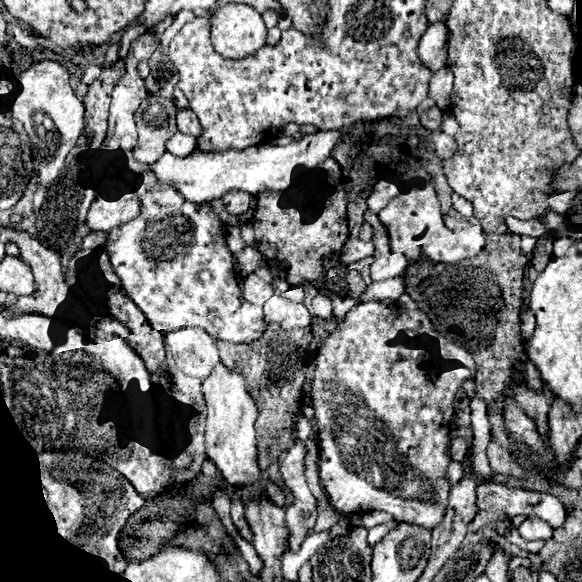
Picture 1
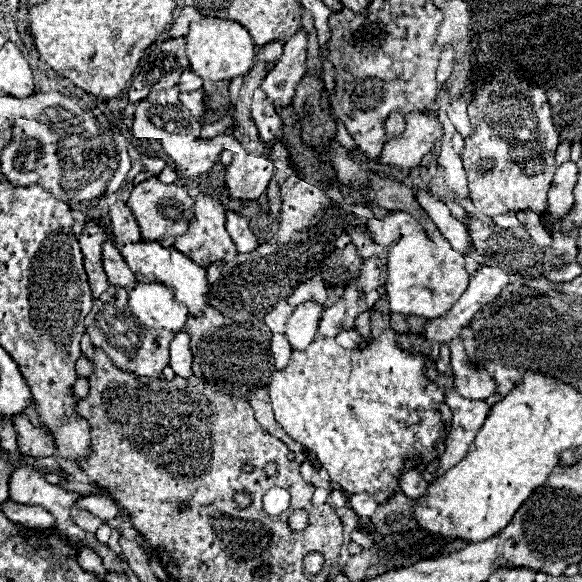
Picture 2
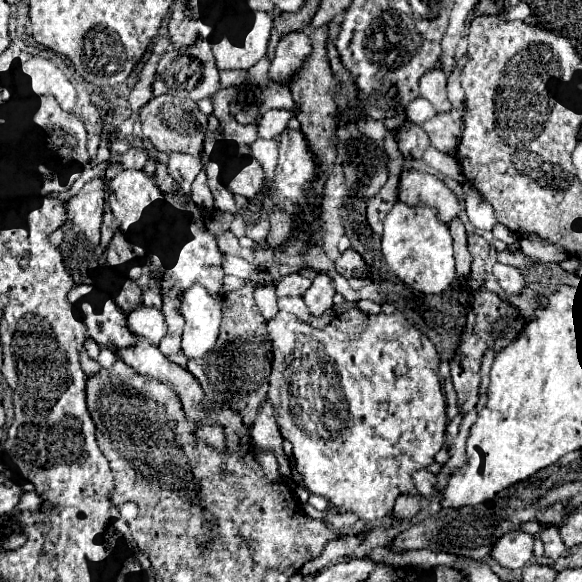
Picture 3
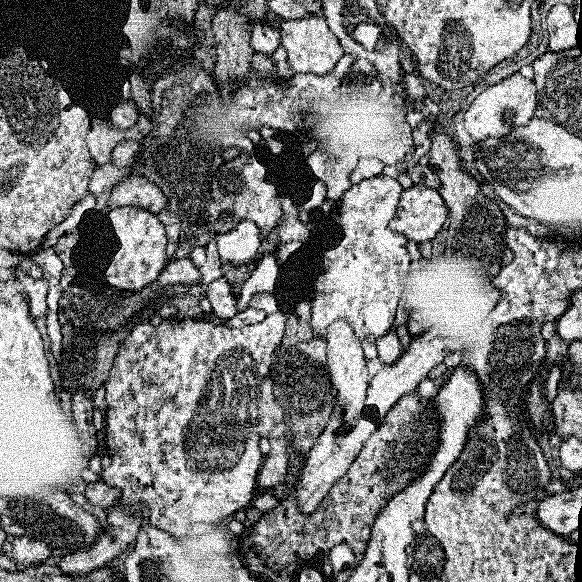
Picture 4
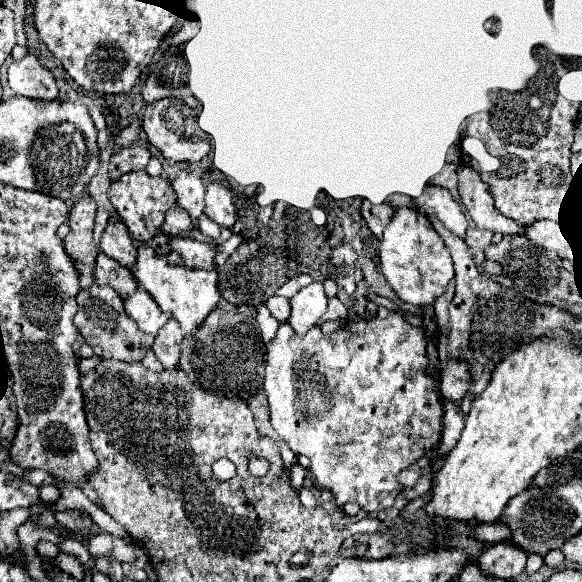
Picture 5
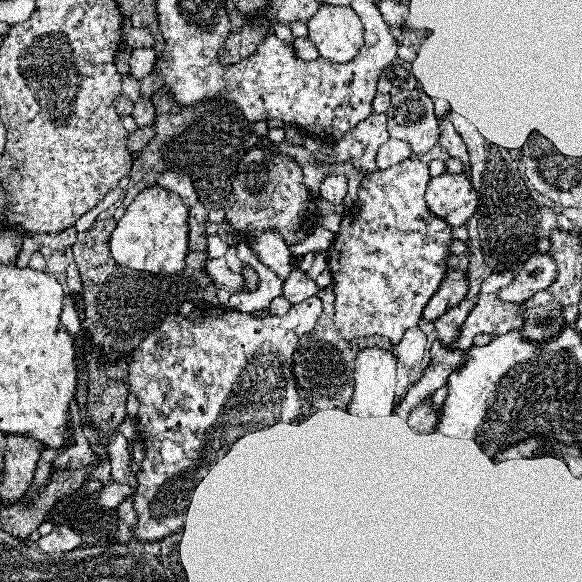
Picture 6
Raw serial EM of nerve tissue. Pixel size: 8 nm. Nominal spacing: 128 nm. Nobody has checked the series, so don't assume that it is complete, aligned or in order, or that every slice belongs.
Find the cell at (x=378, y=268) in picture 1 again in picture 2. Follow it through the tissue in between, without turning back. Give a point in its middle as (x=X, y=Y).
(x=302, y=327)

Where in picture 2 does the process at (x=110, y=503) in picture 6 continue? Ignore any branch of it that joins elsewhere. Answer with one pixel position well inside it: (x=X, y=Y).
(x=412, y=484)

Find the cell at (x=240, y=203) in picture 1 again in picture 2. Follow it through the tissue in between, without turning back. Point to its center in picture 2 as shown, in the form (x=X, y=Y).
(x=247, y=177)

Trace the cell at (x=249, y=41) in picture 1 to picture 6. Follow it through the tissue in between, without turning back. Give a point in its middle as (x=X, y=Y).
(x=336, y=31)

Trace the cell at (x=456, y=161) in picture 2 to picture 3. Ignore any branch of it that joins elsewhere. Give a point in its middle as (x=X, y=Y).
(x=480, y=212)

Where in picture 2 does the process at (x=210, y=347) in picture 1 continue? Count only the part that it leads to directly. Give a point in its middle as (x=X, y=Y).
(x=155, y=304)

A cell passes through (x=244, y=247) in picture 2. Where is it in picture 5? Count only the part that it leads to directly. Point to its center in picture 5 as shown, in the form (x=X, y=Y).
(x=220, y=206)

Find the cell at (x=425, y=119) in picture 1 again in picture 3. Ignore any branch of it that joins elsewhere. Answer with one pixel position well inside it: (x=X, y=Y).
(x=419, y=112)

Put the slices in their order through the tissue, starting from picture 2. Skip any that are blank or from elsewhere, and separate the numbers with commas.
2, 5, 3, 4, 6, 1

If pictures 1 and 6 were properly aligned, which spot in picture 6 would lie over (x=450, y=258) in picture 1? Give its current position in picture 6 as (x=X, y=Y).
(x=145, y=263)

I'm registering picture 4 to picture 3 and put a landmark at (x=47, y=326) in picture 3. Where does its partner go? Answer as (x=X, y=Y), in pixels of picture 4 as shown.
(x=503, y=340)

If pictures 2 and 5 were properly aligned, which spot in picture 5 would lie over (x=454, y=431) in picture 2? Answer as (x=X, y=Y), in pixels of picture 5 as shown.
(x=440, y=427)

